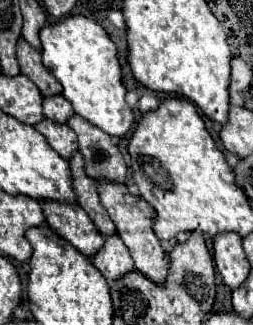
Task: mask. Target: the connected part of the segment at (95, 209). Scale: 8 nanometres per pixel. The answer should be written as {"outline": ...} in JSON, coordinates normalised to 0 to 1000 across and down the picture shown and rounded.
{"outline":[[[304,468],[281,486],[281,529],[289,529],[289,578],[312,615],[312,634],[352,658],[352,671],[368,677],[368,689],[383,695],[383,708],[399,714],[399,726],[447,726],[462,720],[455,695],[439,689],[439,671],[423,658],[423,646],[407,640],[399,615],[391,615],[391,591],[383,591],[383,560],[360,554],[336,535],[336,505],[328,505],[328,480]]]}

